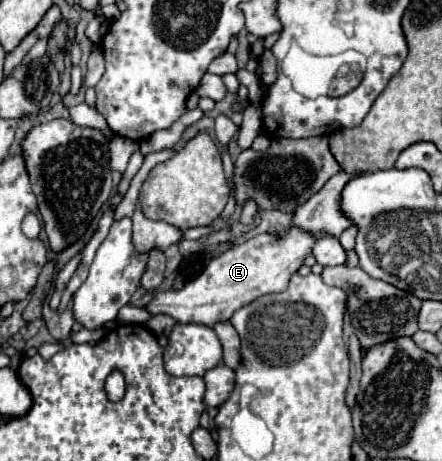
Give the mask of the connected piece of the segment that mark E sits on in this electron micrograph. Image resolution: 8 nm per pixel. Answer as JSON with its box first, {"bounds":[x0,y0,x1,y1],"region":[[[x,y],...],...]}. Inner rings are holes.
{"bounds":[145,227,317,325],"region":[[[293,227],[287,229],[283,239],[269,233],[257,235],[241,245],[229,247],[219,257],[213,257],[203,273],[189,281],[181,291],[157,291],[145,309],[151,315],[171,315],[179,323],[215,325],[217,321],[229,321],[241,305],[267,293],[285,291],[289,277],[303,265],[303,259],[311,253],[315,241],[317,239],[309,237],[309,233],[301,233],[301,229]]]}

